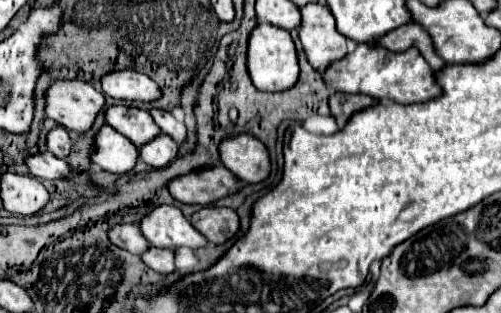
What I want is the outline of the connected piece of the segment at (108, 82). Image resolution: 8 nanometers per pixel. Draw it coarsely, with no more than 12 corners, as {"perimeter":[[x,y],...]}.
{"perimeter":[[135,70],[101,78],[103,92],[119,100],[151,102],[159,86]]}

